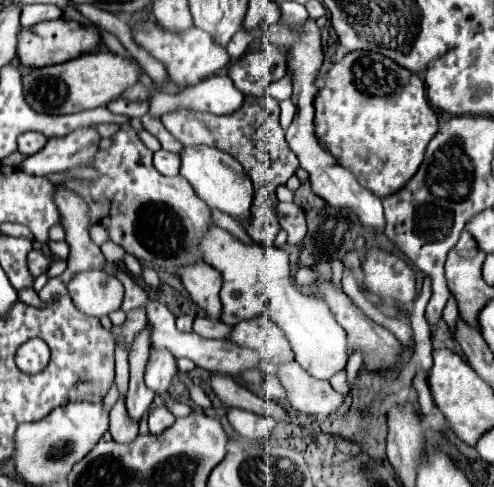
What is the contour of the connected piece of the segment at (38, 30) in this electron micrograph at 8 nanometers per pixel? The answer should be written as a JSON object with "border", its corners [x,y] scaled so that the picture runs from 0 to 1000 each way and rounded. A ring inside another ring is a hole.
{"border":[[[119,37],[119,41],[103,41],[103,45],[83,45],[67,57],[47,57],[38,66],[34,111],[38,111],[38,123],[47,136],[91,140],[91,136],[148,123],[164,111],[184,111],[200,99],[213,99],[213,90],[209,90],[209,74],[204,74],[204,62],[196,49],[172,53],[164,45],[152,45],[152,41]]]}

